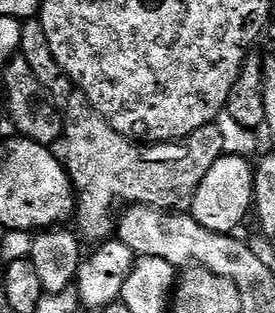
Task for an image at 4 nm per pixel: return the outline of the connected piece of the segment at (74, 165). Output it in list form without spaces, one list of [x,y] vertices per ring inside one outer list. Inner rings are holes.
[[[74,91],[63,105],[63,115],[63,163],[73,182],[76,199],[80,201],[75,208],[76,231],[89,246],[98,246],[110,239],[109,207],[116,200],[126,200],[124,203],[129,206],[145,204],[148,208],[175,212],[189,210],[200,182],[223,155],[223,134],[219,134],[216,123],[195,130],[193,133],[197,140],[193,140],[189,148],[183,149],[178,163],[166,164],[164,161],[143,158],[142,145],[115,131],[79,91]],[[81,200],[85,204],[81,204]]]

